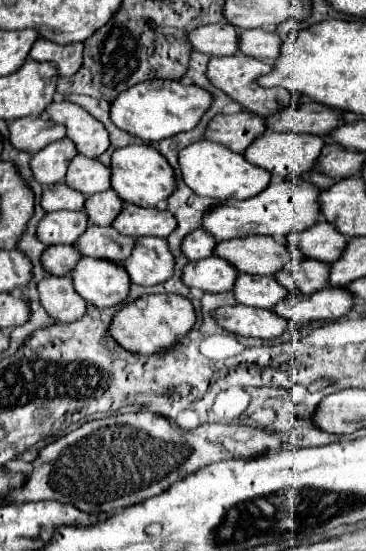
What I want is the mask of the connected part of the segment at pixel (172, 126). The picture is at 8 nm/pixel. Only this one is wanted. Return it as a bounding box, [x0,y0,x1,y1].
[110,79,214,141]

